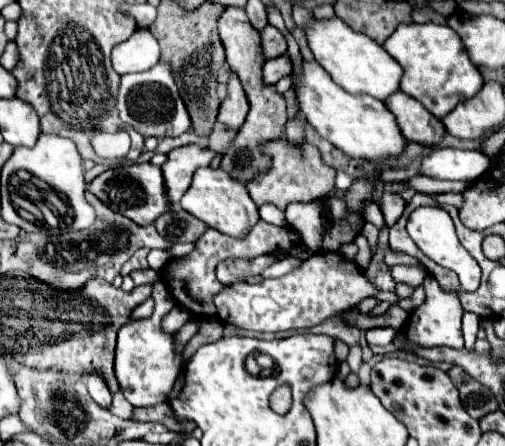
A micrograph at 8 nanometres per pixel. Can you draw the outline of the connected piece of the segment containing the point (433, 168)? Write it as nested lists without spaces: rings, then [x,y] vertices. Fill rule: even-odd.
[[[437,148],[421,160],[421,174],[439,180],[471,180],[479,178],[489,168],[489,158],[483,152]]]

